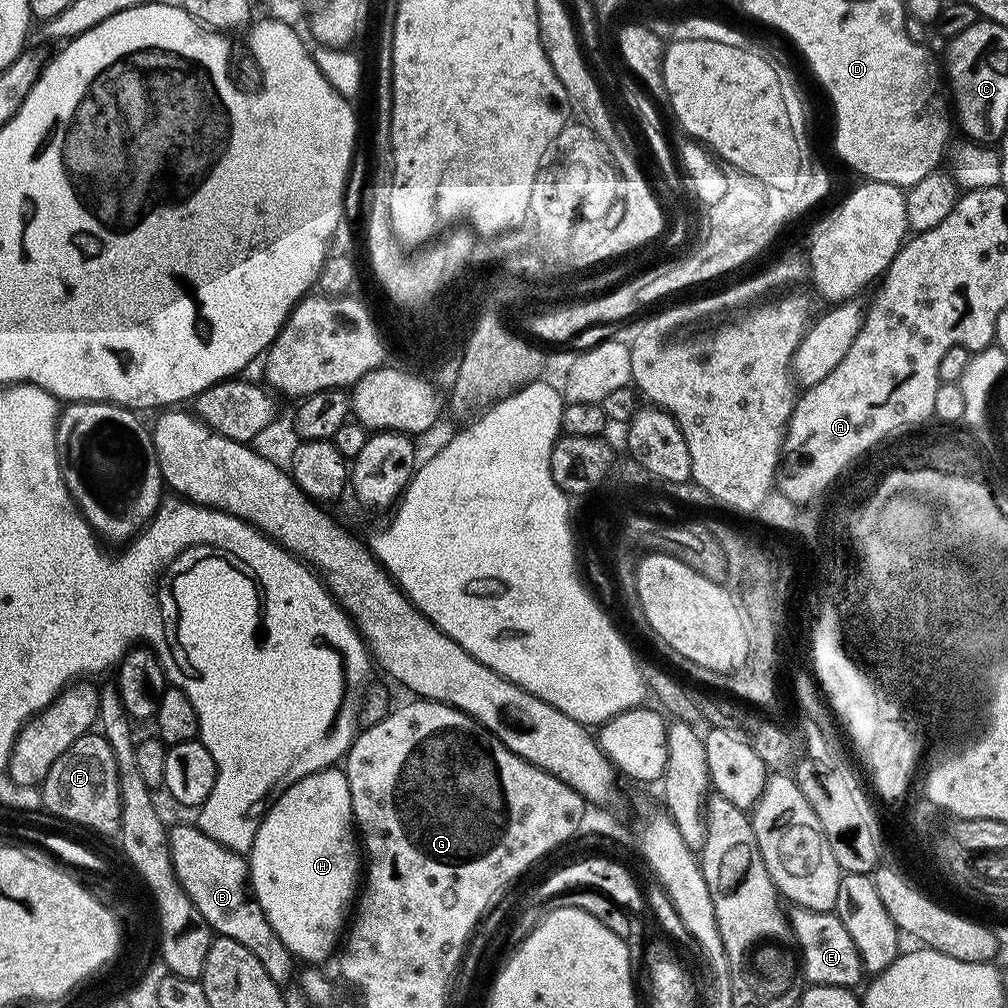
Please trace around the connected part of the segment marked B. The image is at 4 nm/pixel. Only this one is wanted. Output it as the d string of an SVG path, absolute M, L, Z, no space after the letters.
M195 823L171 825L168 833L168 845L170 846L170 858L174 866L174 874L186 890L190 902L198 906L198 914L206 918L216 936L234 938L262 966L266 966L266 974L278 985L287 985L286 982L292 976L292 964L294 957L288 947L274 934L274 926L266 918L266 914L258 906L256 897L253 896L250 887L250 864L241 853L230 850L214 838L202 834L202 830Z

